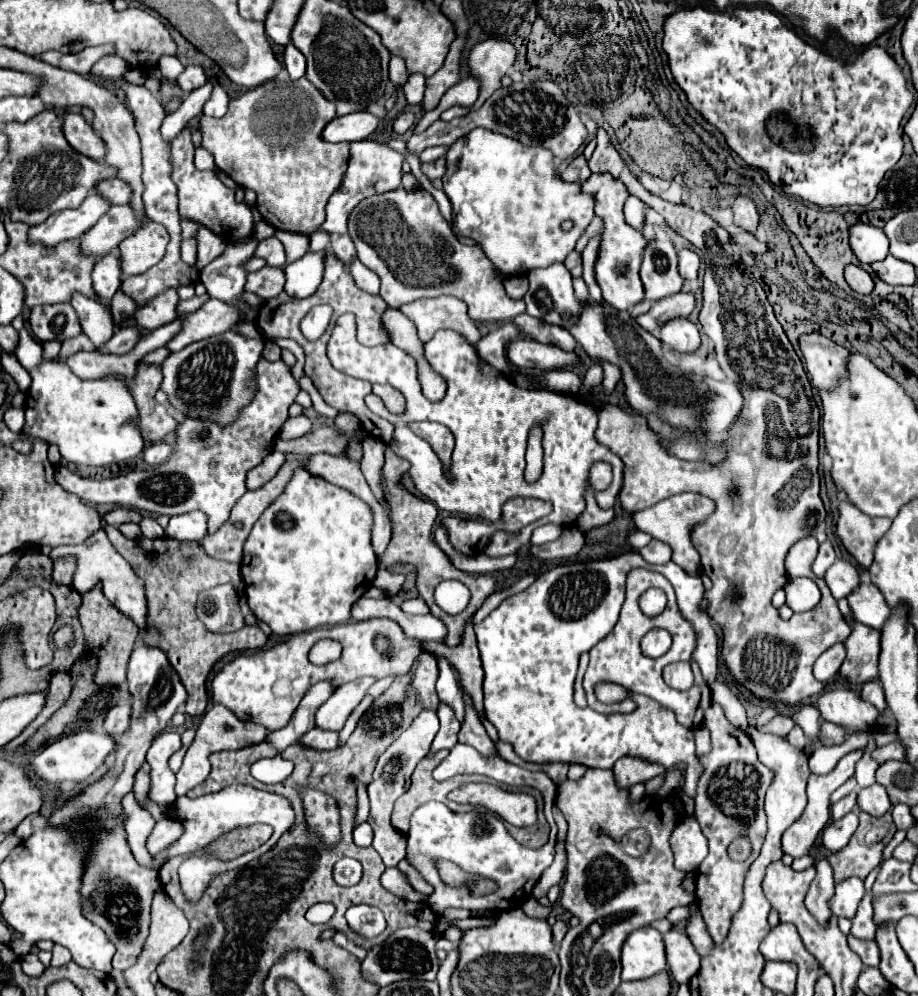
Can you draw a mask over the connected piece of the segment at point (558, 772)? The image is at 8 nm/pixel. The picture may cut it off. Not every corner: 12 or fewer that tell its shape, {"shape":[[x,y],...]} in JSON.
{"shape":[[546,764],[546,772],[556,785],[567,780],[568,764]]}

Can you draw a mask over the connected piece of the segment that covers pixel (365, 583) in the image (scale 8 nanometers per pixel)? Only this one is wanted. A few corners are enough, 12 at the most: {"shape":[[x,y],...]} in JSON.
{"shape":[[298,468],[244,544],[272,634],[348,622],[372,512]]}

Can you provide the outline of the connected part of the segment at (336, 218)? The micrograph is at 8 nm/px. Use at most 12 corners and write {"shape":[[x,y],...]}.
{"shape":[[352,142],[318,232],[348,234],[354,206],[400,188],[404,156]]}

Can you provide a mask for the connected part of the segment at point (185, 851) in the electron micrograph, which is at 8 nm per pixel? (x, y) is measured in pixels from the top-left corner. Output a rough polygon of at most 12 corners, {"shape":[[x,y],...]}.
{"shape":[[232,784],[178,796],[184,834],[152,860],[204,850],[238,826],[270,824],[268,852],[294,822],[284,796]]}

